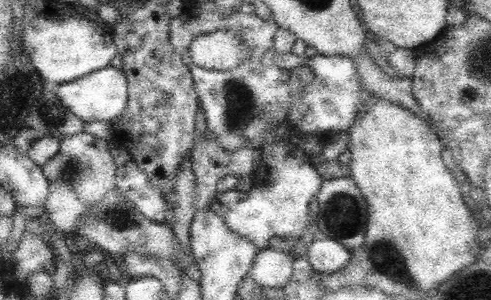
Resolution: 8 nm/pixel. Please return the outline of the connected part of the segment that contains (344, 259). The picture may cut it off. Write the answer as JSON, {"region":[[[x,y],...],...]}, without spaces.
{"region":[[[317,238],[313,244],[309,244],[305,255],[317,274],[339,272],[351,262],[351,252],[339,242],[330,239]]]}

